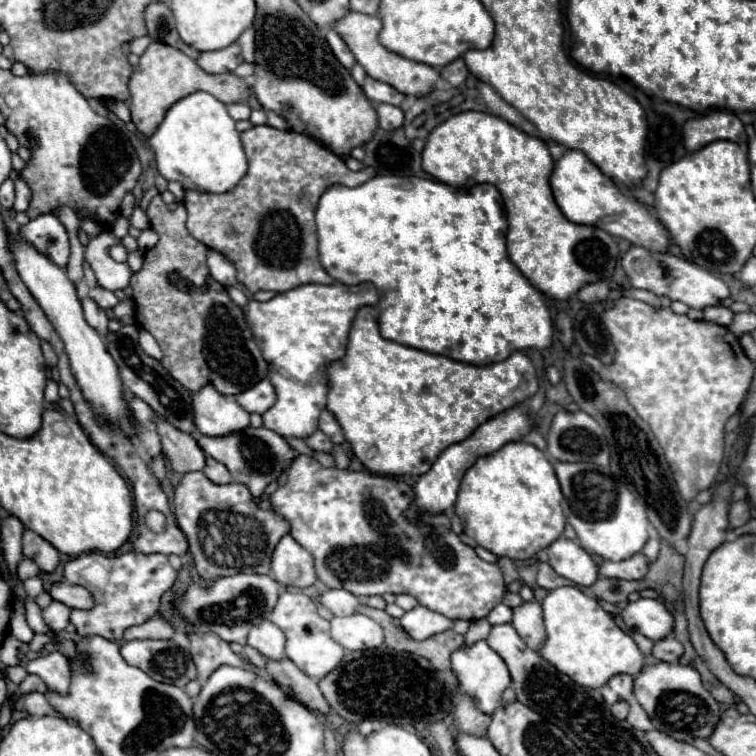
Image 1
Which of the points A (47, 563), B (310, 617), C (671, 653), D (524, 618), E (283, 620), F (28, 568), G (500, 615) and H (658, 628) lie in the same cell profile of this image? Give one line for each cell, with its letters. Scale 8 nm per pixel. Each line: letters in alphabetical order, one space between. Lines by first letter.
A
B E
C
D
F
G
H

